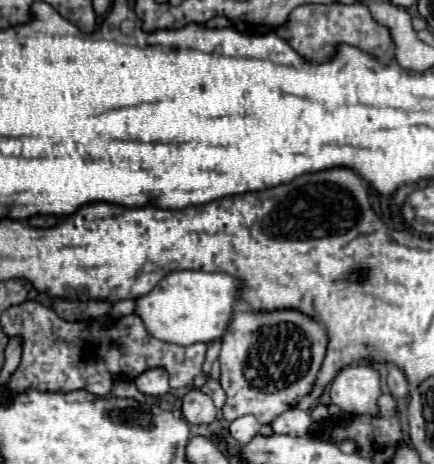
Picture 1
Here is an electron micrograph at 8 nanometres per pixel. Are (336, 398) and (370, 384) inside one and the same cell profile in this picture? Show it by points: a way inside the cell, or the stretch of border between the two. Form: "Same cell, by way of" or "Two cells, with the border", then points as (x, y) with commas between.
Same cell, by way of (369, 391)

